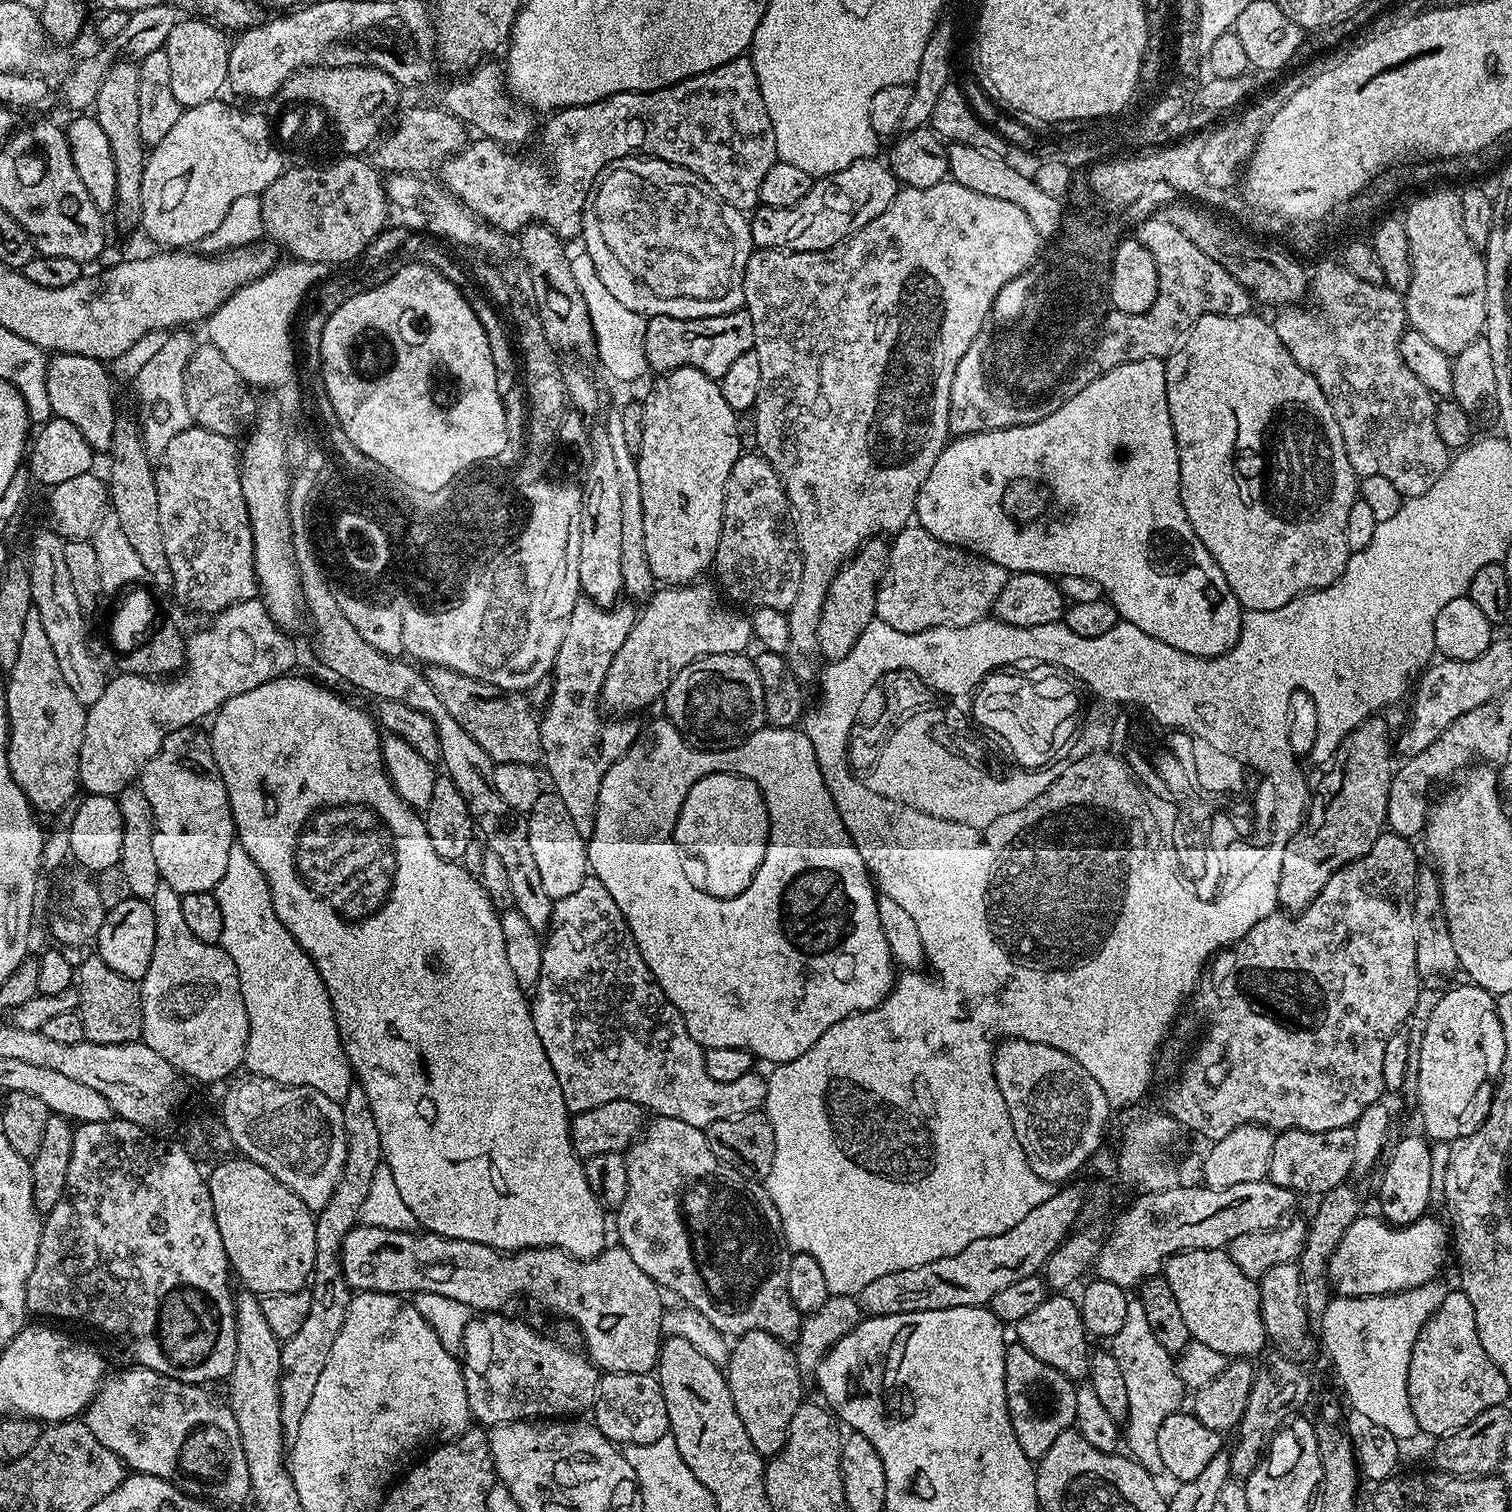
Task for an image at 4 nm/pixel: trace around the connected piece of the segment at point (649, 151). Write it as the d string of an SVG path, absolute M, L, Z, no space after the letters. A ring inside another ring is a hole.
M747 55L653 92L619 92L605 100L583 104L581 108L561 108L545 120L548 121L545 124L543 121L538 140L540 136L540 148L548 164L540 156L516 156L520 154L505 148L497 140L476 138L439 165L439 183L462 201L473 216L503 234L519 233L526 225L535 222L545 224L558 233L561 240L568 242L571 236L581 235L584 204L600 179L600 171L623 156L647 156L677 164L679 168L689 168L710 182L730 206L745 214L761 203L763 179L777 161L774 126L770 114L766 114L766 102L762 102L758 74L754 74L754 66Z

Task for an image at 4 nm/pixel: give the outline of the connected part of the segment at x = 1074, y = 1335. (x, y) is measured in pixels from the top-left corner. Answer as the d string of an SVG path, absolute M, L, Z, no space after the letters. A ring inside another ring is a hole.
M1052 1294L1042 1306L1037 1306L1032 1313L1026 1314L1014 1326L1015 1339L1034 1358L1046 1362L1046 1366L1054 1366L1054 1370L1061 1372L1073 1382L1080 1382L1087 1377L1090 1347L1088 1348L1089 1333L1084 1327L1084 1320L1080 1316L1080 1306L1068 1294Z

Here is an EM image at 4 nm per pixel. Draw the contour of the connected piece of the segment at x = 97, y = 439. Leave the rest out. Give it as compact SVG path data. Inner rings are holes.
M61 352L49 359L46 394L50 394L52 415L74 422L96 454L107 453L112 447L114 422L118 415L118 409L112 405L112 384L114 380L109 369L94 358Z

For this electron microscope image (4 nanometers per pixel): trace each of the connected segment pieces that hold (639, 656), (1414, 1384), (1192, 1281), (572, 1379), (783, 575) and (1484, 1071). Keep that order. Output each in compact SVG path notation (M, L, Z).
M693 582L679 586L664 586L653 591L651 599L643 605L636 625L630 630L626 642L622 642L622 650L614 654L614 662L610 662L610 670L606 674L606 682L600 688L600 699L603 707L612 714L634 713L663 697L664 691L670 686L672 677L678 675L680 669L688 665L689 660L697 660L708 656L710 652L738 652L745 651L744 644L753 643L752 621L734 609L728 609L727 603L720 604L722 596L715 587L708 584Z
M1462 1290L1449 1291L1438 1310L1434 1310L1432 1317L1422 1326L1414 1342L1414 1350L1410 1354L1408 1397L1410 1410L1414 1410L1417 1429L1437 1438L1457 1432L1462 1426L1466 1426L1466 1422L1478 1418L1482 1410L1504 1404L1507 1396L1510 1396L1510 1389L1506 1386L1506 1378L1502 1378L1502 1370L1498 1370L1498 1366L1490 1362L1486 1350L1482 1350L1482 1342L1474 1322L1474 1306L1470 1306L1470 1298L1466 1298Z
M1195 1248L1189 1252L1176 1252L1164 1263L1162 1273L1170 1290L1174 1290L1174 1298L1178 1298L1178 1310L1182 1310L1182 1318L1186 1322L1189 1337L1202 1346L1210 1346L1210 1350L1218 1350L1218 1354L1229 1358L1253 1358L1269 1343L1264 1329L1262 1310L1260 1309L1260 1286L1251 1280L1229 1258L1227 1251L1218 1248Z
M480 1314L466 1326L462 1349L462 1367L466 1382L468 1410L481 1425L532 1422L537 1418L572 1418L575 1412L584 1412L596 1403L598 1369L583 1351L571 1348L552 1336L535 1332L520 1320L511 1320L508 1314Z
M741 454L730 470L730 478L726 478L715 572L720 579L719 587L729 601L741 600L752 604L753 609L773 607L787 613L798 594L802 557L796 545L796 533L790 527L788 499L776 471L759 454Z
M1463 983L1443 993L1430 1016L1421 1044L1415 1107L1420 1110L1420 1120L1425 1128L1423 1131L1436 1142L1452 1142L1461 1135L1460 1119L1467 1114L1472 1099L1479 1094L1488 1076L1495 1077L1499 1073L1506 1054L1506 1038L1502 1038L1502 1022L1496 1013L1496 997L1476 984Z

